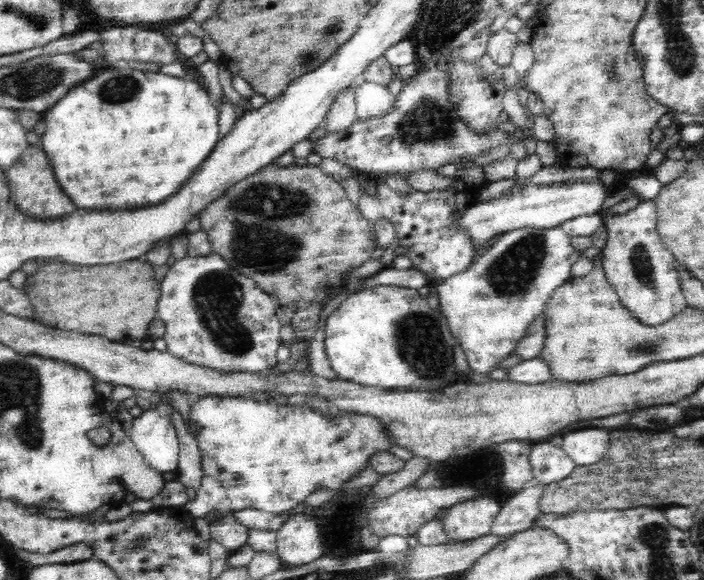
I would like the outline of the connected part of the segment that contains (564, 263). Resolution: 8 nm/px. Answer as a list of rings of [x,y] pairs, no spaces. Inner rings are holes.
[[[560,225],[548,229],[520,228],[501,235],[488,252],[482,254],[478,262],[473,262],[466,271],[444,279],[441,284],[435,284],[439,310],[448,322],[450,333],[466,353],[471,372],[489,372],[492,368],[498,368],[498,362],[508,358],[516,344],[525,337],[530,324],[544,312],[544,304],[552,292],[570,280],[570,270],[582,256],[572,246],[570,237]]]

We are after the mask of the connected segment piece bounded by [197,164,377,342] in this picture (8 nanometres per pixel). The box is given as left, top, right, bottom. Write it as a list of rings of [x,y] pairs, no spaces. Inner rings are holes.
[[[268,164],[228,188],[223,196],[208,204],[197,218],[201,221],[202,232],[208,235],[213,253],[222,256],[232,268],[256,281],[260,289],[272,294],[282,306],[296,304],[291,321],[294,336],[308,342],[316,332],[322,310],[320,304],[346,287],[344,274],[372,260],[371,254],[377,250],[370,237],[370,223],[362,217],[358,206],[348,199],[342,184],[334,176],[324,174],[319,166]]]

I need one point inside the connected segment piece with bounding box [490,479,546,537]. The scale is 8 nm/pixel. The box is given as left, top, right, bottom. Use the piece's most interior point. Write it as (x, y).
(517, 512)

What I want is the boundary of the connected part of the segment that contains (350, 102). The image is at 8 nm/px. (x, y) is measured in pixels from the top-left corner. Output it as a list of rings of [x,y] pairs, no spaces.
[[[358,76],[346,90],[340,91],[329,107],[325,118],[327,133],[340,132],[347,129],[356,120],[355,92],[366,80]]]

